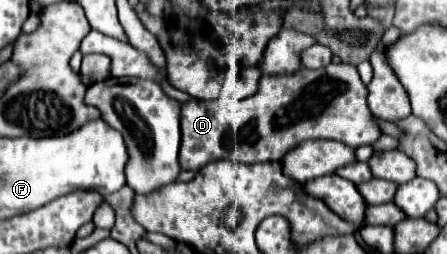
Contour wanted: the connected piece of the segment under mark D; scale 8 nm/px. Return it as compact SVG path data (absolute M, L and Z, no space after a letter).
M329 63L323 69L299 69L289 75L261 75L259 91L243 99L239 105L221 101L191 101L181 109L181 149L179 163L185 171L199 171L207 163L219 159L231 159L239 163L265 163L279 161L289 149L307 139L333 139L349 147L373 145L379 139L379 129L367 105L367 87L359 79L359 73L349 63Z

